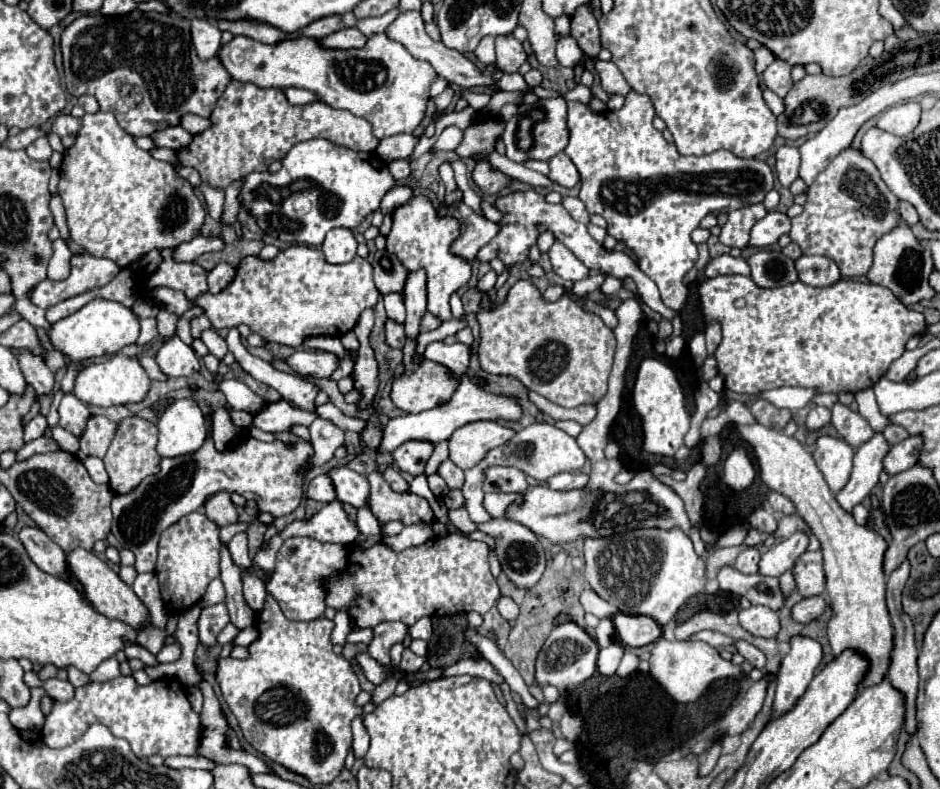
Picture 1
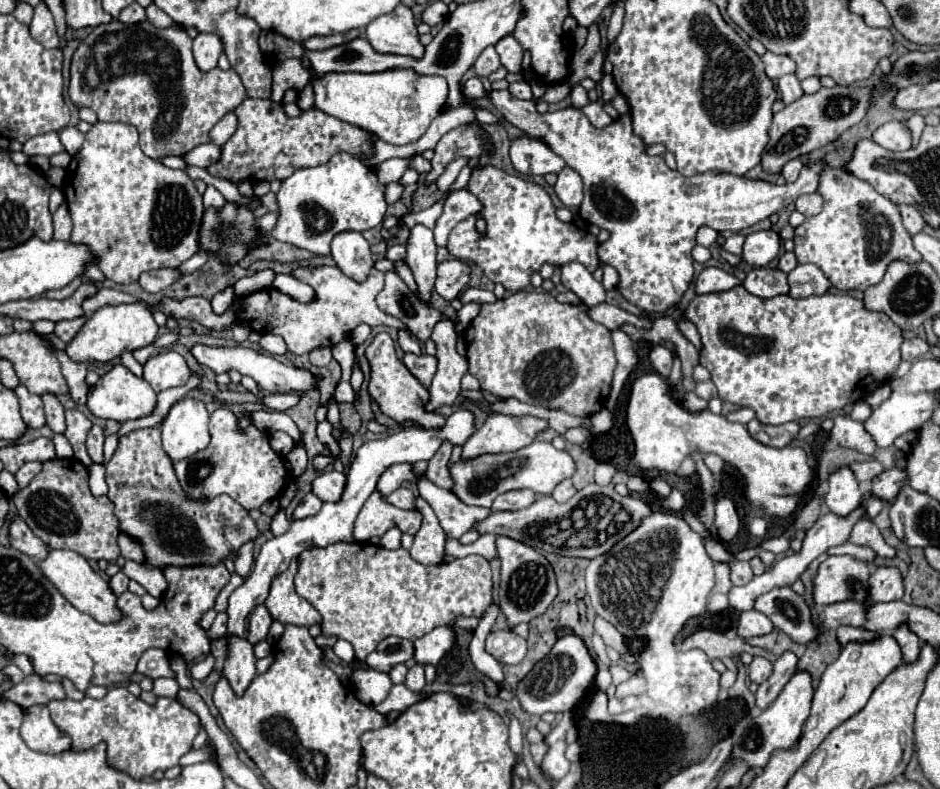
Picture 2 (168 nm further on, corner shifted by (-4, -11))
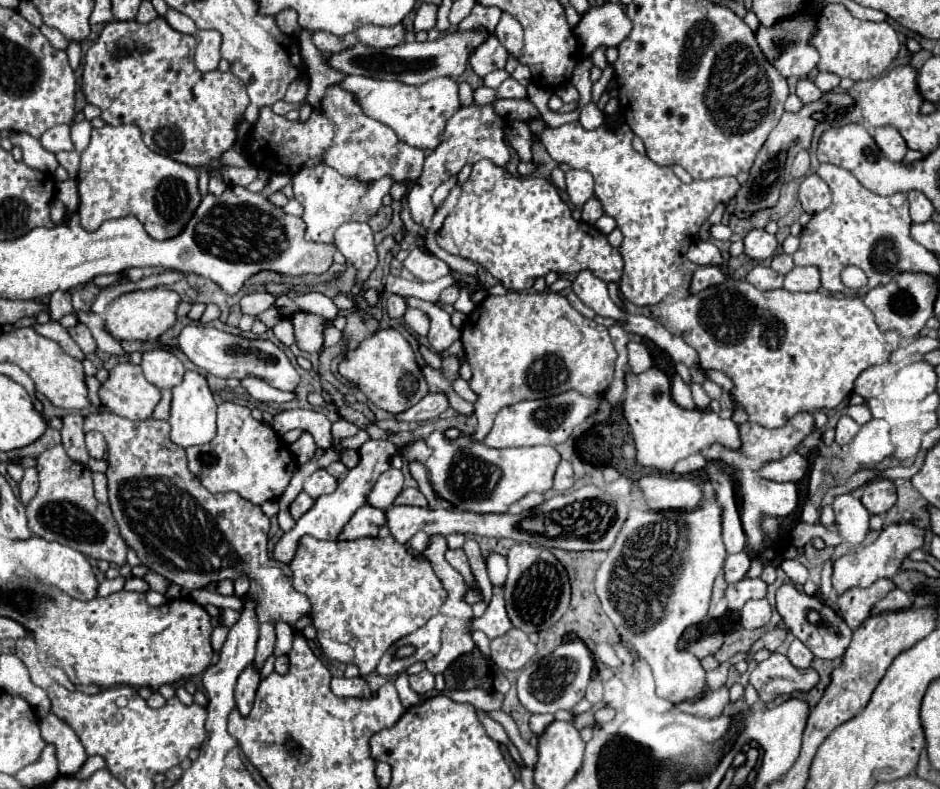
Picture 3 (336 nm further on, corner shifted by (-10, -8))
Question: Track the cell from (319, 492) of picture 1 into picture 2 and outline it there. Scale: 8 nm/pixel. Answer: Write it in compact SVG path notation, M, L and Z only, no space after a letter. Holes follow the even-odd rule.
M307 494L303 498L303 502L295 508L293 518L307 518L307 516L315 516L323 506L323 500L319 500L315 494Z

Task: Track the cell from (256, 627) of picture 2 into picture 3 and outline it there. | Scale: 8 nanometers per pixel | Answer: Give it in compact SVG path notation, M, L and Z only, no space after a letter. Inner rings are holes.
M263 623L259 627L259 641L257 641L257 655L253 661L253 667L259 671L269 655L273 655L275 647L275 627L271 623Z

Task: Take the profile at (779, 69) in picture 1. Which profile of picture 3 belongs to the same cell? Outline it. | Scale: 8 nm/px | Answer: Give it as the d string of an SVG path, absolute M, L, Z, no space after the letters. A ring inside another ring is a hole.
M801 79L797 83L797 95L803 99L803 103L813 103L813 101L817 101L821 97L821 91L813 81Z

